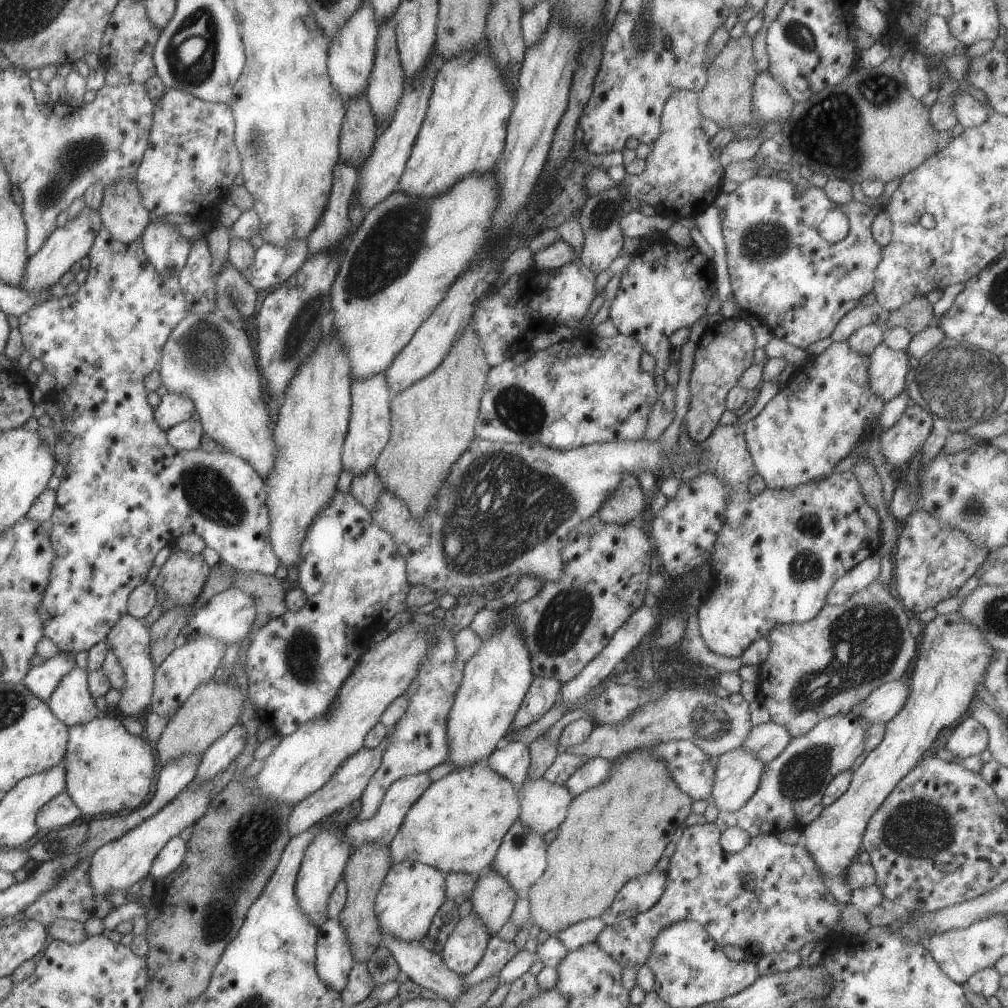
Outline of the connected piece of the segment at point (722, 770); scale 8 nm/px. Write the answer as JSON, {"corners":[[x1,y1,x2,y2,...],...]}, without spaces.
{"corners":[[742,747,719,757,710,798,717,811,734,812,757,790,764,763]]}

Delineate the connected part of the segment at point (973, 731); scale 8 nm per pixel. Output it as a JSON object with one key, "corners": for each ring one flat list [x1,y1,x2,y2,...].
{"corners":[[968,717,953,727,945,748,955,756,955,760,961,761,979,755,987,748,987,744,988,737,983,726,972,717]]}

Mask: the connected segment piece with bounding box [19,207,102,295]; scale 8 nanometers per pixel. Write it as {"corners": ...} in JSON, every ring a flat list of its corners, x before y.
{"corners":[[86,207,75,218,67,219,64,226,56,228,43,242,43,246,36,251,36,254,28,256,19,288,29,295,37,295,42,291,47,291,58,282,65,272,69,271,73,263,88,254,101,226,98,210]]}

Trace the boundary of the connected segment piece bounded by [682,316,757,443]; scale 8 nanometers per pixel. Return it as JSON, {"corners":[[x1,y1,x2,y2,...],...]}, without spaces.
{"corners":[[741,317,722,318,704,328,697,342,689,376,689,409,682,420,691,441,701,443,718,426,720,417,726,411,727,394,736,386,742,372,752,365,756,346,751,326]]}

